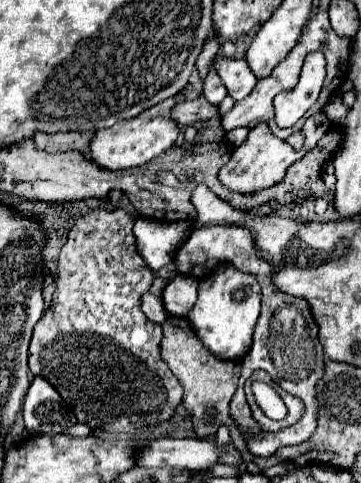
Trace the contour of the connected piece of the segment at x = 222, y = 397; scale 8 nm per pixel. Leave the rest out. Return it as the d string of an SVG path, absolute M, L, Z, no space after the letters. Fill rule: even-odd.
M168 315L166 321L162 323L162 331L164 331L164 337L162 337L162 343L160 343L160 355L168 363L170 371L176 375L176 379L180 381L180 385L184 387L182 405L186 407L186 411L192 417L192 427L194 427L196 437L208 439L210 435L216 433L216 429L220 425L226 425L228 431L232 431L230 429L232 425L230 425L230 409L228 409L228 403L230 403L230 391L234 391L236 385L238 385L240 371L236 375L236 367L240 369L240 363L230 363L230 361L214 359L214 355L210 355L202 347L200 339L194 335L188 319L184 319L184 317ZM208 407L214 407L218 411L212 427L204 421L204 411Z

